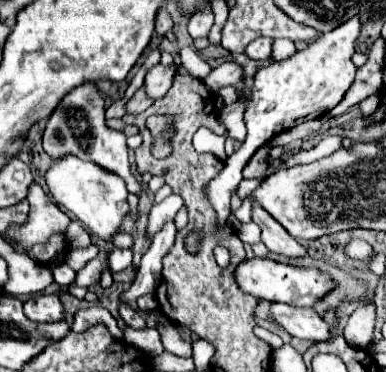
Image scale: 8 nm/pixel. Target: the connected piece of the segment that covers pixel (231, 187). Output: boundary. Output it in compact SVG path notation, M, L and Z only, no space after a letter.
M355 16L347 22L343 22L339 28L321 34L315 42L311 42L305 50L295 52L291 58L283 62L271 62L269 66L263 66L257 70L253 78L253 94L251 100L245 102L245 126L247 126L247 138L241 144L241 148L231 154L223 166L223 170L205 186L205 194L215 208L217 214L221 214L221 222L227 222L229 216L229 200L231 194L237 190L239 182L243 180L241 172L243 166L249 162L249 158L255 154L259 146L263 146L267 140L271 140L275 134L289 130L295 124L301 124L305 120L315 120L329 112L333 106L337 106L351 86L355 78L355 64L351 56L355 54L355 40L361 34L361 18Z

